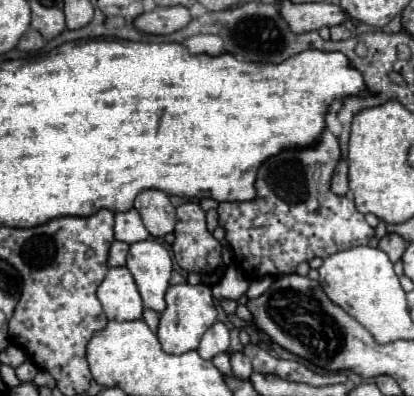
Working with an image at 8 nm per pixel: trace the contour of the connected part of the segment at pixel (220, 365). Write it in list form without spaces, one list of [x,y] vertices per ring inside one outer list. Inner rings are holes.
[[[227,352],[217,354],[217,358],[213,358],[213,364],[217,366],[217,370],[219,370],[223,376],[227,376],[227,378],[233,376],[233,370],[231,370],[231,364],[229,364],[229,354],[227,354]]]

